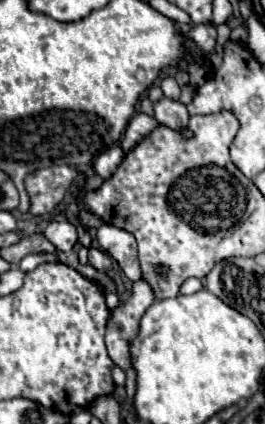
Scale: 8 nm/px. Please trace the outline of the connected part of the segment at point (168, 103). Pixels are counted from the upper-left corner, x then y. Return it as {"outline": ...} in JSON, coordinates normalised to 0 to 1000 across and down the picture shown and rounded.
{"outline":[[[611,226],[596,241],[581,241],[581,274],[604,292],[626,292],[664,307],[694,307],[709,288],[709,259],[679,236],[649,236]]]}

